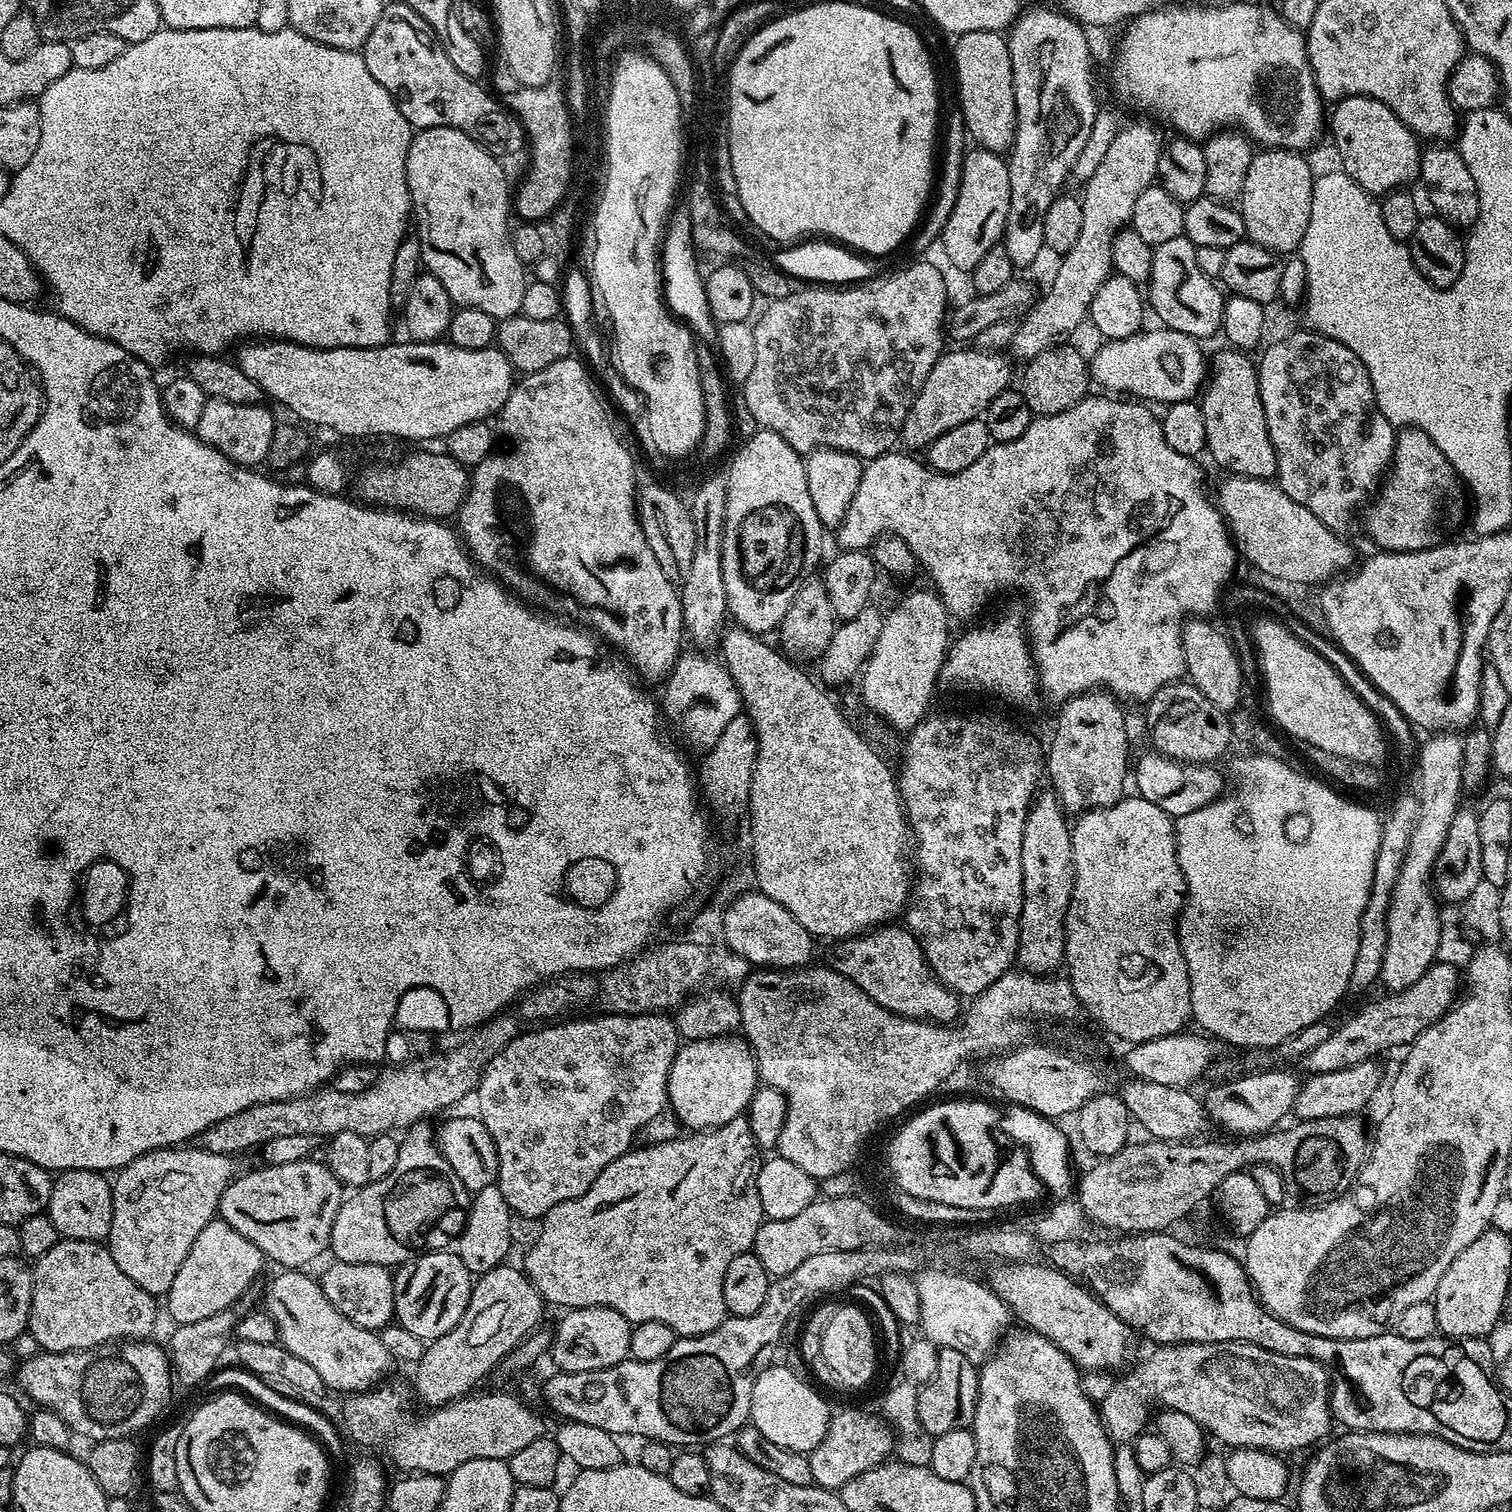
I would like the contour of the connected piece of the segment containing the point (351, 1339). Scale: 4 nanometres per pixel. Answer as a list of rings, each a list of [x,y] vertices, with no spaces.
[[[280,1270],[277,1273],[264,1292],[262,1308],[274,1322],[279,1343],[290,1350],[290,1354],[314,1366],[325,1389],[355,1394],[381,1383],[394,1361],[386,1346],[382,1346],[380,1336],[373,1329],[358,1326],[350,1322],[346,1314],[334,1310],[315,1275],[307,1276],[304,1270]]]

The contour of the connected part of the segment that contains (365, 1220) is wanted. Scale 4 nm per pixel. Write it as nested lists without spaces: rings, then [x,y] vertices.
[[[412,1136],[397,1150],[392,1169],[381,1180],[372,1178],[365,1186],[345,1195],[330,1230],[328,1252],[333,1261],[377,1264],[391,1269],[424,1252],[447,1249],[464,1228],[469,1203],[468,1188],[450,1170],[450,1162],[442,1158],[435,1143]]]

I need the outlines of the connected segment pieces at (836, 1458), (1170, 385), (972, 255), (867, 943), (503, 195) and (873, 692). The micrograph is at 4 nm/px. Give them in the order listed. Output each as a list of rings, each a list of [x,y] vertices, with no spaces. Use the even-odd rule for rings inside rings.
[[[844,1408],[833,1415],[822,1442],[818,1442],[818,1446],[814,1446],[814,1450],[807,1453],[814,1484],[817,1484],[819,1488],[838,1490],[843,1484],[850,1482],[850,1478],[856,1478],[858,1474],[866,1470],[877,1468],[879,1464],[885,1463],[893,1455],[894,1433],[879,1415],[876,1416],[871,1416],[870,1413],[863,1412],[860,1408]]]
[[[1163,326],[1141,330],[1130,338],[1105,341],[1089,359],[1089,377],[1105,391],[1163,405],[1195,399],[1208,376],[1201,343],[1192,336]]]
[[[972,146],[965,151],[962,162],[962,178],[958,186],[958,199],[954,201],[954,210],[950,210],[950,218],[946,218],[946,226],[940,231],[939,247],[944,247],[944,256],[956,268],[971,270],[982,262],[986,250],[997,247],[1001,243],[1006,226],[1006,218],[1010,210],[1010,170],[1008,161],[999,152],[991,152],[979,146]]]
[[[889,922],[873,928],[859,938],[849,938],[835,945],[836,957],[830,967],[857,984],[878,1006],[899,1016],[947,1025],[960,1012],[961,997],[940,983],[928,968],[916,935],[907,926]]]
[[[450,126],[419,129],[406,158],[406,182],[412,193],[414,228],[420,238],[423,267],[446,286],[453,305],[483,310],[498,322],[520,312],[526,283],[526,265],[514,254],[512,245],[512,228],[508,224],[510,188],[508,192],[508,176],[500,164],[503,163],[477,140]]]
[[[925,588],[902,597],[887,610],[875,648],[858,680],[865,706],[901,734],[911,732],[929,711],[928,703],[938,689],[940,671],[950,647],[946,606],[938,593]]]

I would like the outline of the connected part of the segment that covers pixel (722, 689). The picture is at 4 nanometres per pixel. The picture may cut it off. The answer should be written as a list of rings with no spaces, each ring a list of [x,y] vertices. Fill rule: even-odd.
[[[704,650],[681,651],[672,671],[666,677],[668,689],[662,700],[662,716],[665,721],[676,724],[676,732],[692,748],[707,750],[718,742],[722,730],[734,717],[741,715],[740,691],[730,678],[728,669]]]

